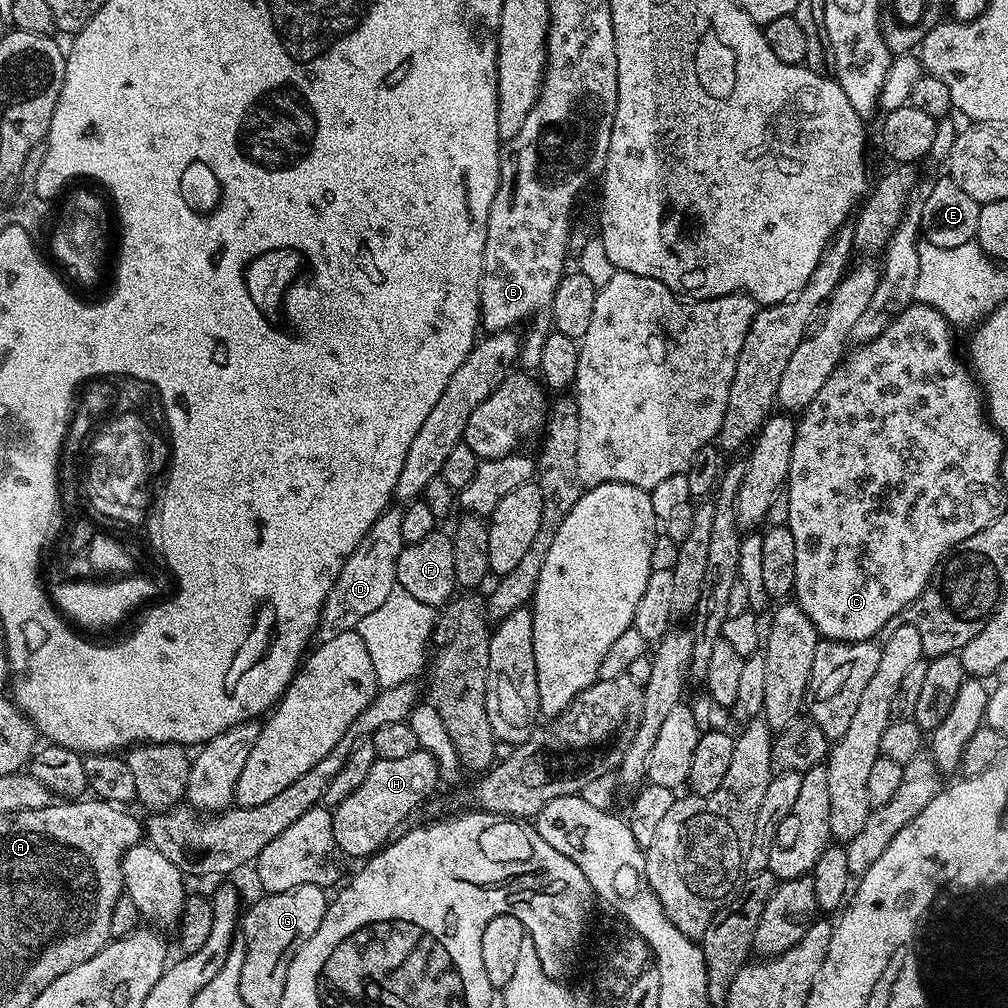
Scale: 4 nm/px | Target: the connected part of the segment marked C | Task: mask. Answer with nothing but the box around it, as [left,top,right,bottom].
[786,302,1006,642]

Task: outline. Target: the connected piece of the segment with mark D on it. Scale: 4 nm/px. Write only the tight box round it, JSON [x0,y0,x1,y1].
[318,506,404,641]

